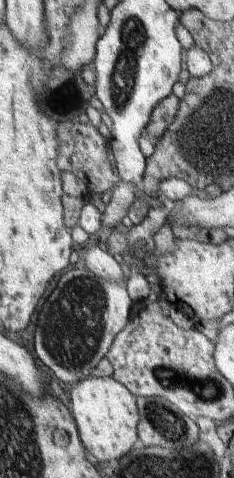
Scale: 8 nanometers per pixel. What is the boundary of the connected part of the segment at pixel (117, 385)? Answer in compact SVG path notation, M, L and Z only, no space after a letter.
M90 377L69 388L72 412L77 420L82 442L91 458L110 462L126 456L140 442L141 412L137 397L119 380L112 377Z

